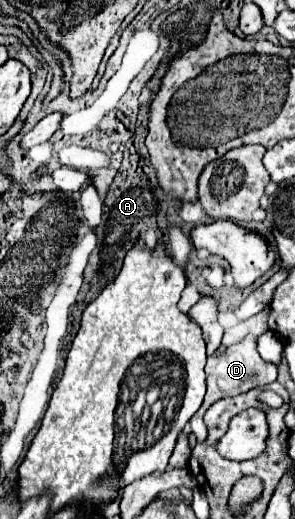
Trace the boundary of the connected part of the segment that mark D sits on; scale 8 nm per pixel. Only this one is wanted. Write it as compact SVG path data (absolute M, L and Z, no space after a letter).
M245 336L241 342L225 348L221 354L209 356L207 358L207 366L205 366L205 374L207 374L207 394L205 394L205 400L203 400L201 408L197 410L197 414L189 420L197 442L203 442L207 438L207 428L205 428L205 422L203 422L203 414L207 412L207 408L211 404L215 404L221 398L239 396L239 394L255 388L255 386L267 386L267 384L275 382L277 380L277 364L265 362L259 356L259 352L257 352L257 338Z

